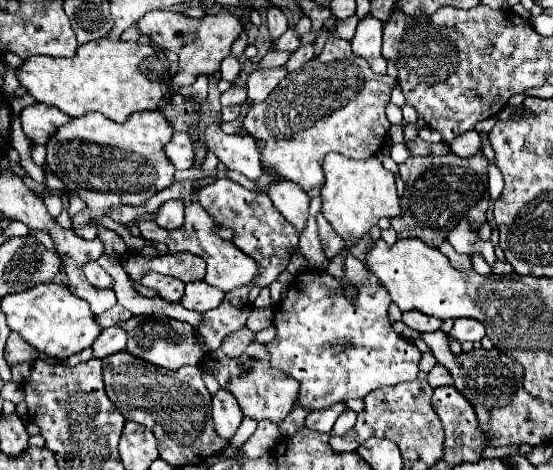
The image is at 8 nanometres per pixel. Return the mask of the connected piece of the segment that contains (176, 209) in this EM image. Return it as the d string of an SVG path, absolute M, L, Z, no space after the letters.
M170 200L170 202L164 202L160 208L158 208L158 214L156 214L156 224L166 228L166 230L174 230L174 228L180 228L182 226L182 220L184 220L184 212L182 212L182 200Z

